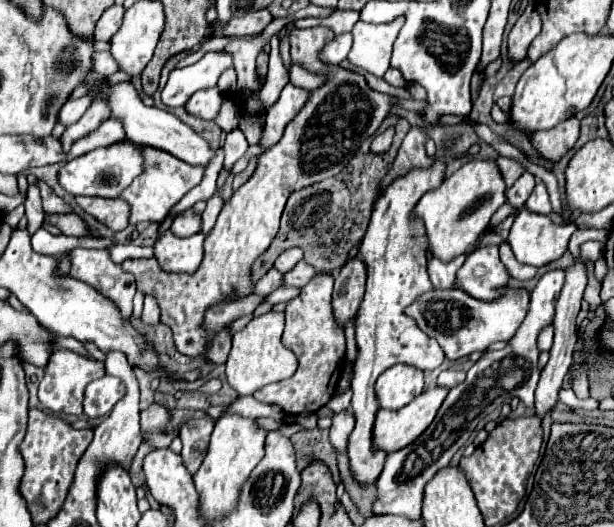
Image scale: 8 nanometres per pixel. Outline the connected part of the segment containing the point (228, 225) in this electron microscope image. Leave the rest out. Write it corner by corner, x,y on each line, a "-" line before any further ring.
322,26
290,30
292,60
312,72
328,74
330,80
312,92
310,102
306,102
300,114
286,126
282,140
258,158
254,176
224,204
212,232
204,240
204,260
198,270
194,274
170,274
164,272
154,258
128,258
122,262
122,268
136,276
138,290
156,296
162,312
160,320
170,326
176,350
188,358
204,358
212,364
226,362
232,340
230,326
222,330
222,336
208,340
202,326
204,314
208,308
226,302
228,298
242,300
242,296
246,298
254,292
254,282
250,278
252,264
272,244
288,194
336,176
336,172
340,172
336,170
336,164
348,164
348,160
360,150
362,142
378,130
388,110
394,106
392,102
398,102
400,108
412,112
420,112
424,106
416,100
394,100
386,94
378,94
368,88
360,74
352,74
340,66
322,64
318,54
332,38
334,32
322,32

